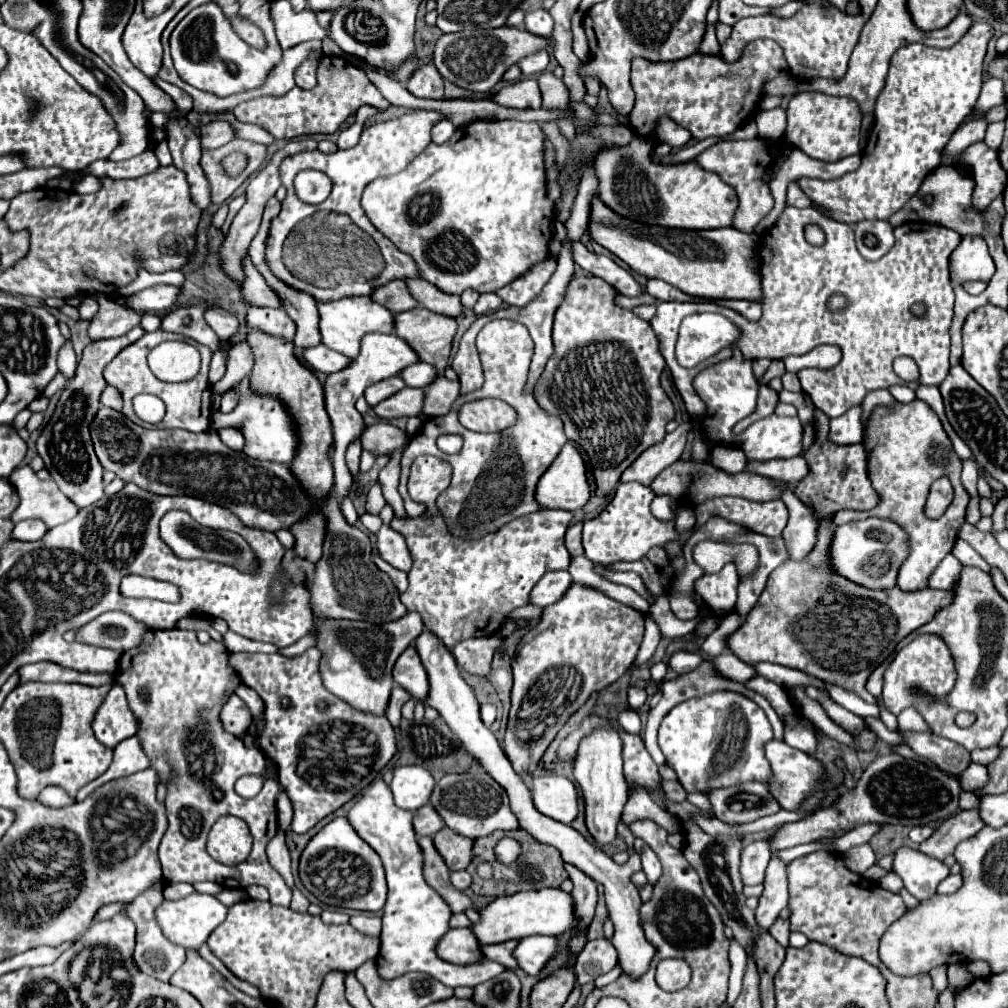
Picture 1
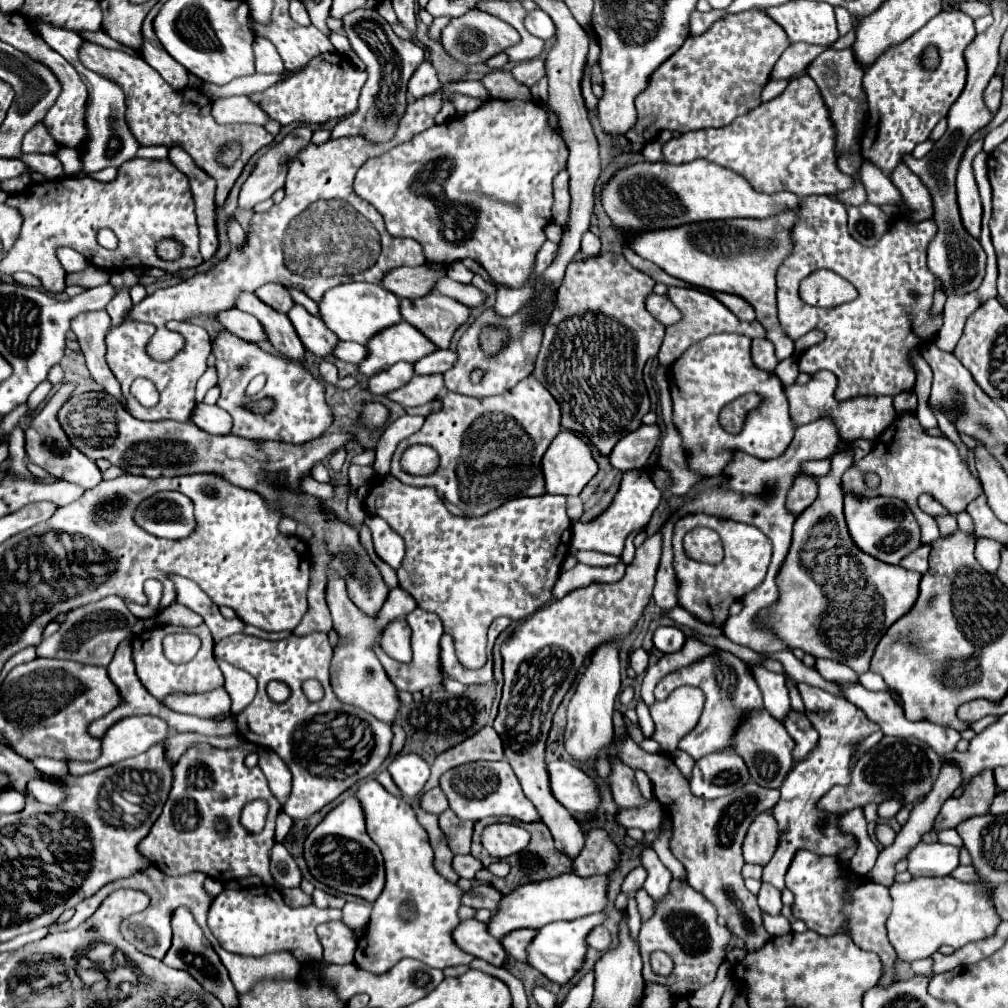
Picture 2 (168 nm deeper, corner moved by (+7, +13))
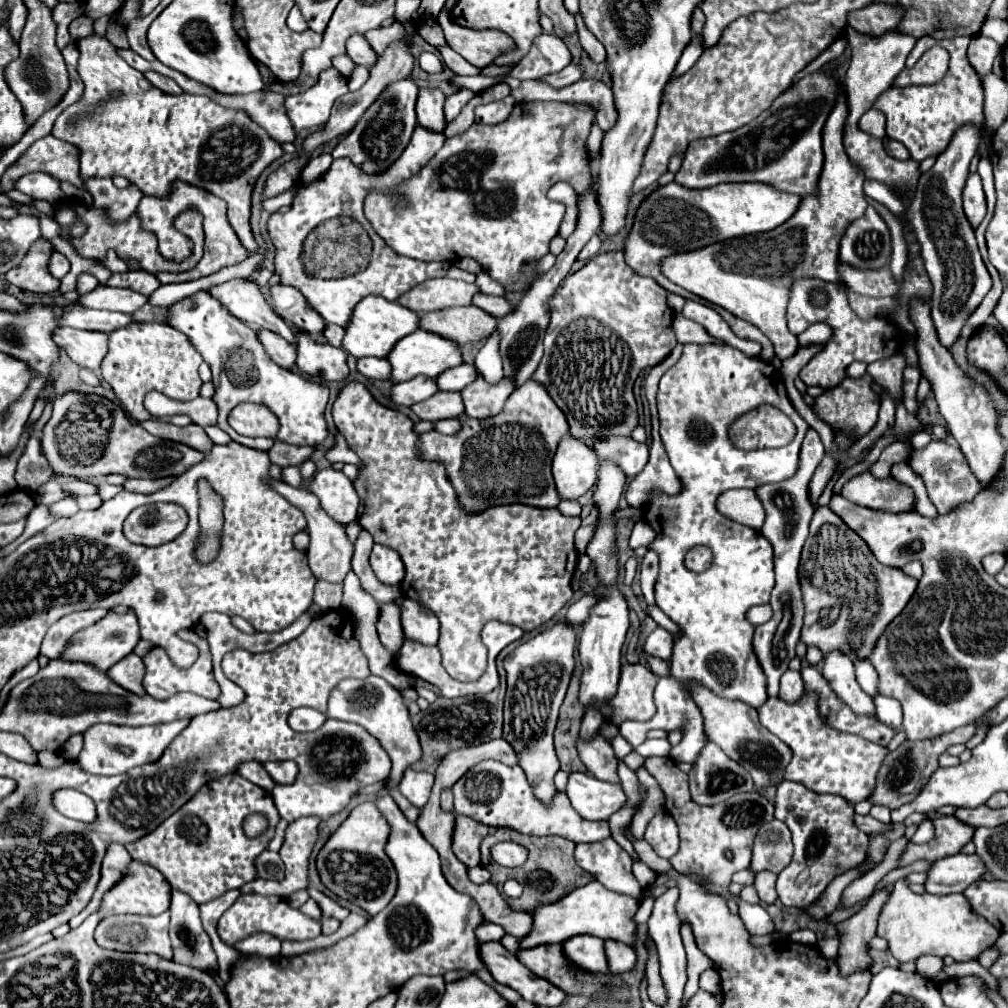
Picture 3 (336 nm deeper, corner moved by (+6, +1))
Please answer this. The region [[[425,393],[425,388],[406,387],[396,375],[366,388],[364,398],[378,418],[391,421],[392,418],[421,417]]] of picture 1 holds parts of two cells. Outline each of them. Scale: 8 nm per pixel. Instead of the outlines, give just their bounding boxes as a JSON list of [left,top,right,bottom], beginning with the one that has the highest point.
[[364,375,406,406],[372,388,425,421]]

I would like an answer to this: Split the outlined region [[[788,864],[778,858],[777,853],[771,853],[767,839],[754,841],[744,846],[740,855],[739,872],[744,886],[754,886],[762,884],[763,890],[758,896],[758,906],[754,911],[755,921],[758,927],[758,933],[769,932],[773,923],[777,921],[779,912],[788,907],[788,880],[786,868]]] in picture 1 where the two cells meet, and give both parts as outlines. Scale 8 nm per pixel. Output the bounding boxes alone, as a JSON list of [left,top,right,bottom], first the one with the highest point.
[[739,839,772,886],[754,853,788,933]]

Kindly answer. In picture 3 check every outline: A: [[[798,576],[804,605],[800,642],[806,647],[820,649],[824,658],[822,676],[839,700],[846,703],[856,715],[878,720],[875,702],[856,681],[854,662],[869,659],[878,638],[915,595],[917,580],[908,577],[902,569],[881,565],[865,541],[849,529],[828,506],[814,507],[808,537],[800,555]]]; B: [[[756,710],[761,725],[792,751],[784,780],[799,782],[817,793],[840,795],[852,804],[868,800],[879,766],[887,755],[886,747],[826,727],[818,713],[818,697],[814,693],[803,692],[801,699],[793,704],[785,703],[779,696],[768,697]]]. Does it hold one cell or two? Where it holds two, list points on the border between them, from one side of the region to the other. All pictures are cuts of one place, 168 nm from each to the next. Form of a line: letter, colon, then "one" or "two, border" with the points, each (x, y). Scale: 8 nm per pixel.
A: two, border (823, 657), (831, 651), (840, 651), (853, 662)
B: one

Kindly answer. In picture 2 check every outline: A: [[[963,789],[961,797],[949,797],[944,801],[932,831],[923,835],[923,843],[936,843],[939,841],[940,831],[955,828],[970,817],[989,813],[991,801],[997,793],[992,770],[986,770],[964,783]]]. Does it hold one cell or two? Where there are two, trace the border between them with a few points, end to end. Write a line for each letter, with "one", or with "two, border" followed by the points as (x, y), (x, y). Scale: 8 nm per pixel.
A: one

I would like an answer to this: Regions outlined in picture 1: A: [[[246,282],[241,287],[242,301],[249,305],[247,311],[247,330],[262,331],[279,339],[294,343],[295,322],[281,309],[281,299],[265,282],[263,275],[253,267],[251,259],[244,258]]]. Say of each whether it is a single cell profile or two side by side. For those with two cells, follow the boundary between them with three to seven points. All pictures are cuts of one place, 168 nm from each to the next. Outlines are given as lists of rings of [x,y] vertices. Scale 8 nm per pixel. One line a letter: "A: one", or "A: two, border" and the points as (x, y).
A: two, border (250, 307), (265, 306), (280, 307)

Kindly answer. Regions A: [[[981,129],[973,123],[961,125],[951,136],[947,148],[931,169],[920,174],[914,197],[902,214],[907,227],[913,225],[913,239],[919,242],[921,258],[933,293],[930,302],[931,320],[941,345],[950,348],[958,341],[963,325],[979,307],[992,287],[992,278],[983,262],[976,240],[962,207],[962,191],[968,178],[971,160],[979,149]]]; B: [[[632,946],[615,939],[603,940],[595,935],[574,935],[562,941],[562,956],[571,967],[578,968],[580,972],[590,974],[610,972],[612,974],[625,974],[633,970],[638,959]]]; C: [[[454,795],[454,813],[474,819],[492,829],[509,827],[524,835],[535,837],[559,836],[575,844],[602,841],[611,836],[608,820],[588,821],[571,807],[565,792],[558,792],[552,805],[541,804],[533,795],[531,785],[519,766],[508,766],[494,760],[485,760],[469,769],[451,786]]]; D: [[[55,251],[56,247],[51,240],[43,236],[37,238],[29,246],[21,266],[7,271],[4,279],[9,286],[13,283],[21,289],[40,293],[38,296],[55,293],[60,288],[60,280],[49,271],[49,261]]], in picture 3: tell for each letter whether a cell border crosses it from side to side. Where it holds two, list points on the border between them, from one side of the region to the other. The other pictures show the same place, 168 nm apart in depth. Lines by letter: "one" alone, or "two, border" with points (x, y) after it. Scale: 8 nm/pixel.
A: one
B: two, border (604, 940), (603, 949), (608, 971)
C: one
D: one

